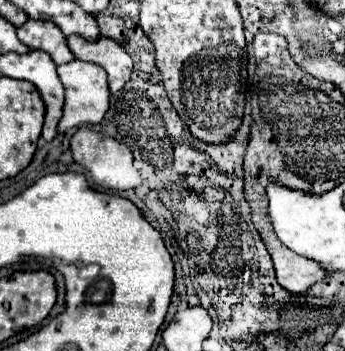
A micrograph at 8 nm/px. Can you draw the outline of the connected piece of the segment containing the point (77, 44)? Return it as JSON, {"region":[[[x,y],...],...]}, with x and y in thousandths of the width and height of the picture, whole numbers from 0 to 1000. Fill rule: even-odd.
{"region":[[[194,103],[194,131],[223,171],[270,177],[310,205],[322,268],[345,262],[374,228],[386,199],[386,171],[362,148],[362,137],[351,137],[351,125],[304,103],[293,103],[281,120],[252,120],[235,103]]]}

